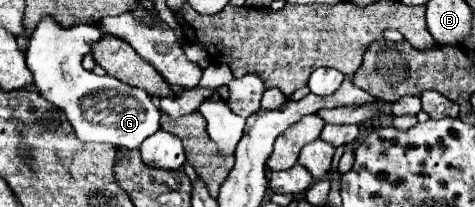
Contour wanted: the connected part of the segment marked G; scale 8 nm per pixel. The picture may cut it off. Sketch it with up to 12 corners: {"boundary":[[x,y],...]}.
{"boundary":[[44,17],[26,63],[80,141],[140,147],[160,129],[144,89],[82,67],[96,25]]}

